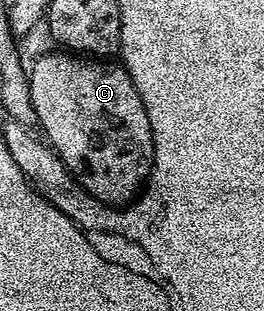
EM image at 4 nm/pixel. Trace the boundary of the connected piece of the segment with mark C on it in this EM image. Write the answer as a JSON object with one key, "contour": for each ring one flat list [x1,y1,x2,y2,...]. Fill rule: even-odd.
{"contour":[[68,51,56,52,60,53,48,53,30,65,28,86,39,128,44,128,47,144,91,197,103,205,127,206,143,190,152,171,152,132,146,107,123,64,81,59]]}

